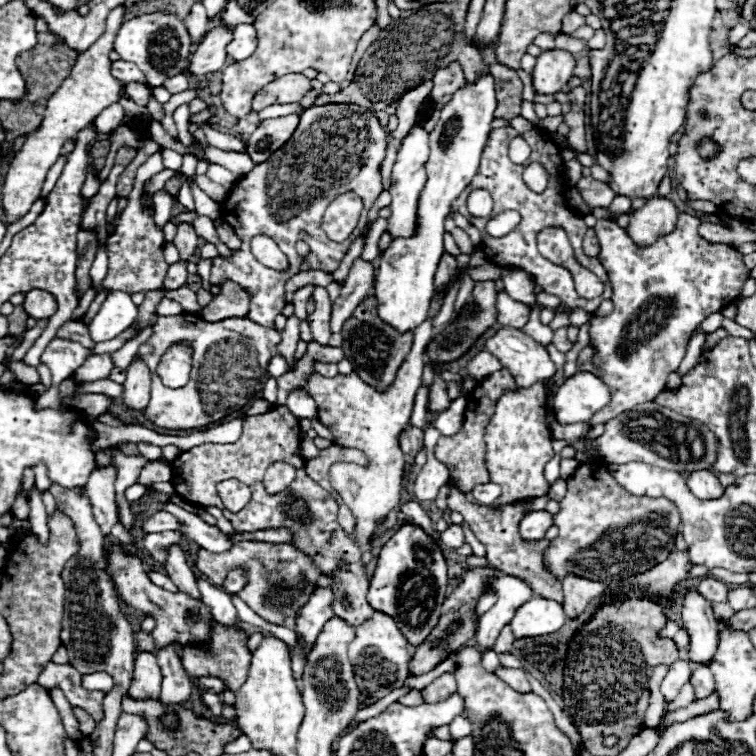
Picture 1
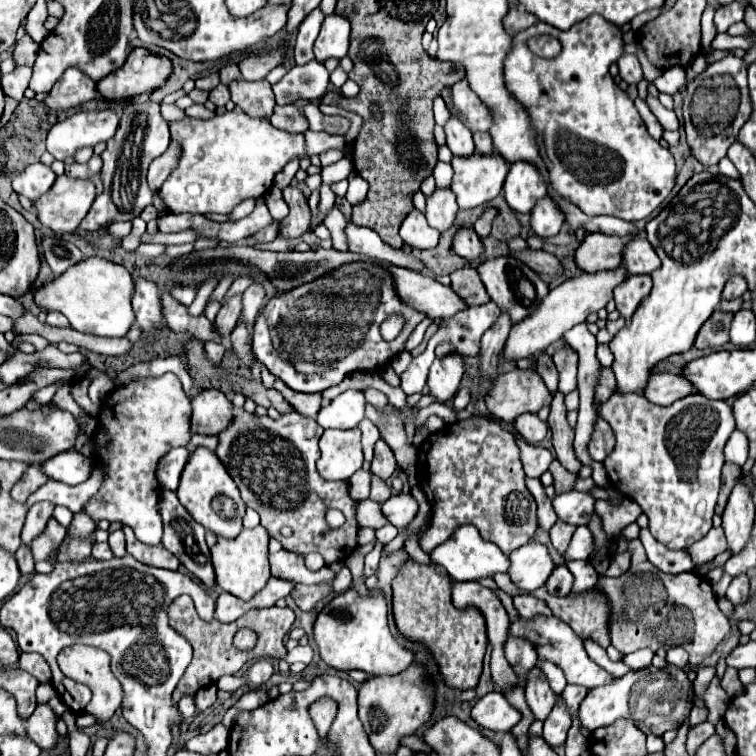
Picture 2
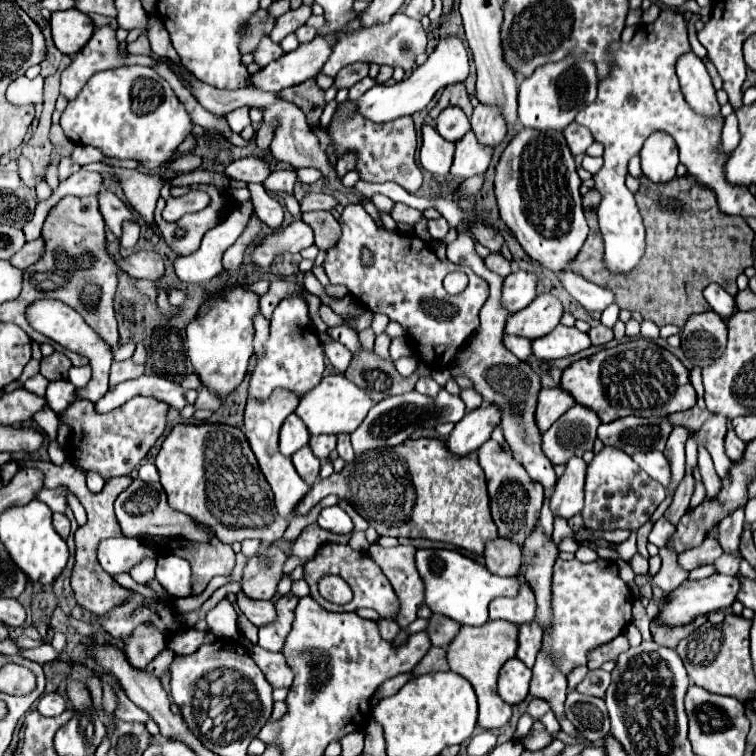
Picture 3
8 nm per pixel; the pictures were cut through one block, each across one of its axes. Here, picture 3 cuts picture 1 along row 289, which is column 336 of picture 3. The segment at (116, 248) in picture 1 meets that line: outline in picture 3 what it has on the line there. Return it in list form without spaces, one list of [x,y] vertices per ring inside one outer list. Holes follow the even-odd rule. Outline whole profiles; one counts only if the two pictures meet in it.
[[[350,100],[338,104],[334,118],[328,126],[336,158],[344,154],[356,154],[356,172],[366,182],[392,180],[408,192],[416,192],[422,186],[422,172],[414,162],[416,152],[416,128],[412,116],[400,116],[392,122],[372,122],[358,112],[358,106]]]

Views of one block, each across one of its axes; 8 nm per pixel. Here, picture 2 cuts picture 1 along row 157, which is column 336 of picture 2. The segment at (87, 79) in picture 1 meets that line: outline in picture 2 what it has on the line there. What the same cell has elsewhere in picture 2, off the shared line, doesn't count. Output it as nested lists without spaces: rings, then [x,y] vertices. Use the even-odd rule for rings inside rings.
[[[338,14],[326,16],[314,44],[316,60],[326,62],[328,58],[344,58],[348,54],[348,38],[350,38],[348,20]]]

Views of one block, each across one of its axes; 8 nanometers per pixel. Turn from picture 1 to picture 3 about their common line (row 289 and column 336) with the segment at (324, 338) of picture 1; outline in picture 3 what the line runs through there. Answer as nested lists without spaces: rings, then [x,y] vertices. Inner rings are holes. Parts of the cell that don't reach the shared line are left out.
[[[322,304],[322,306],[320,306],[320,318],[322,318],[328,326],[340,326],[340,324],[342,324],[342,316],[334,314],[334,312],[332,312],[332,308],[330,308],[330,306],[326,306],[326,304]]]

